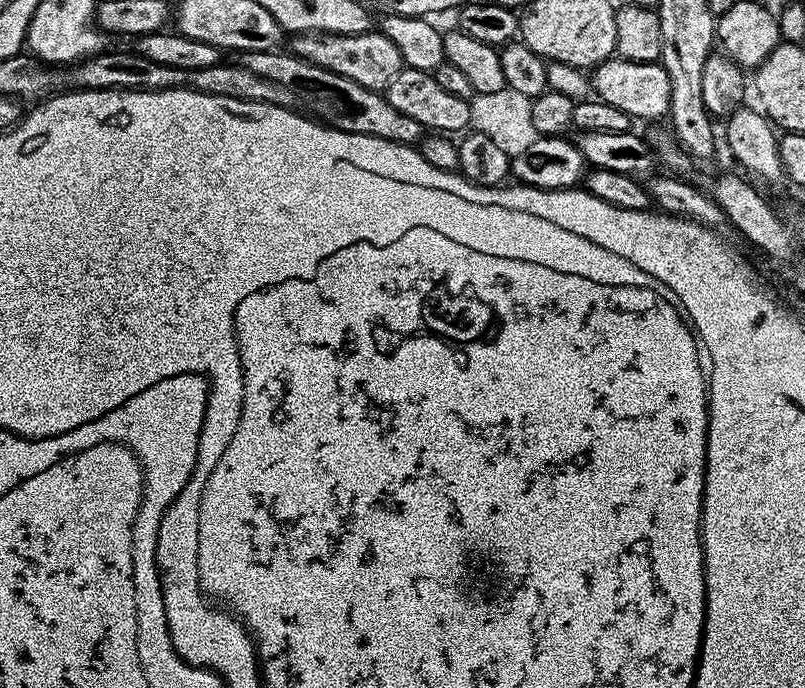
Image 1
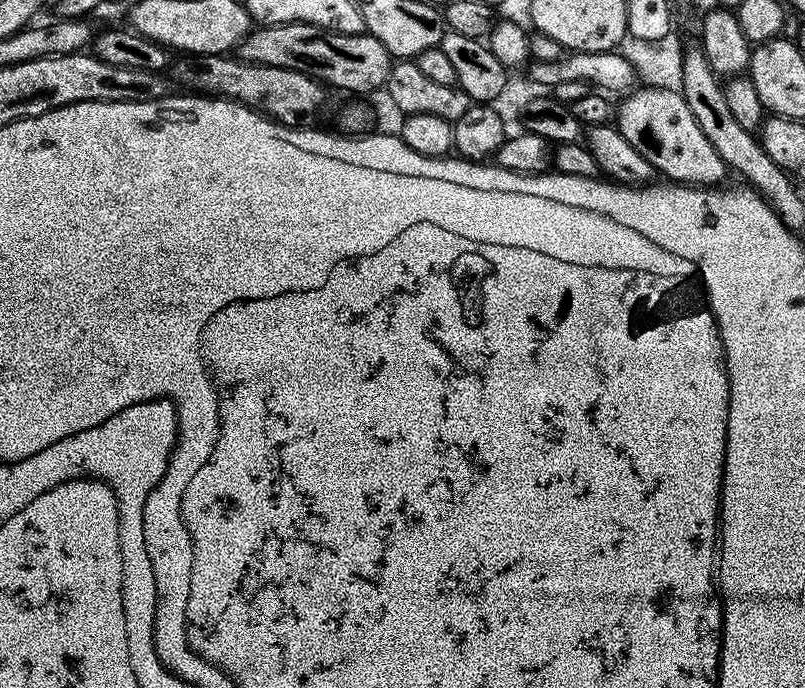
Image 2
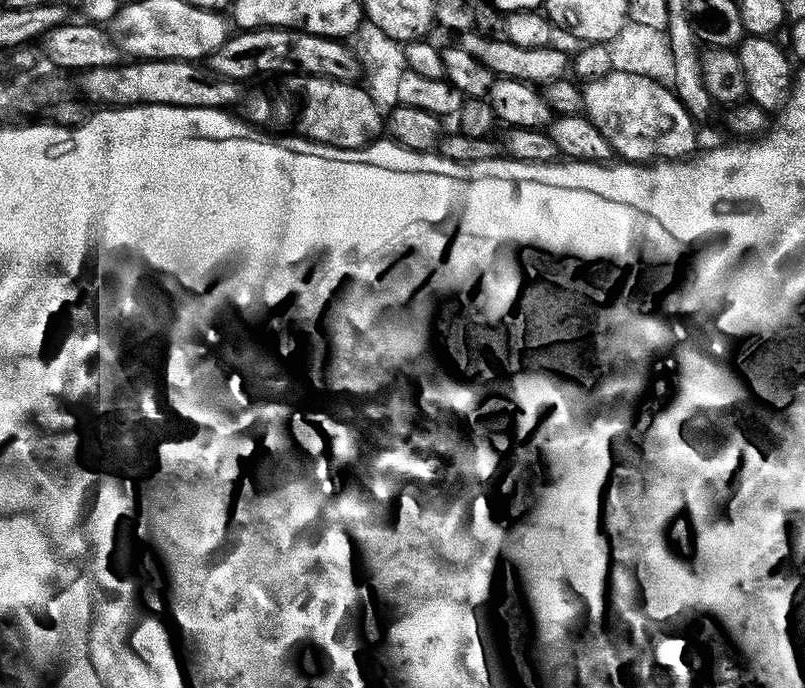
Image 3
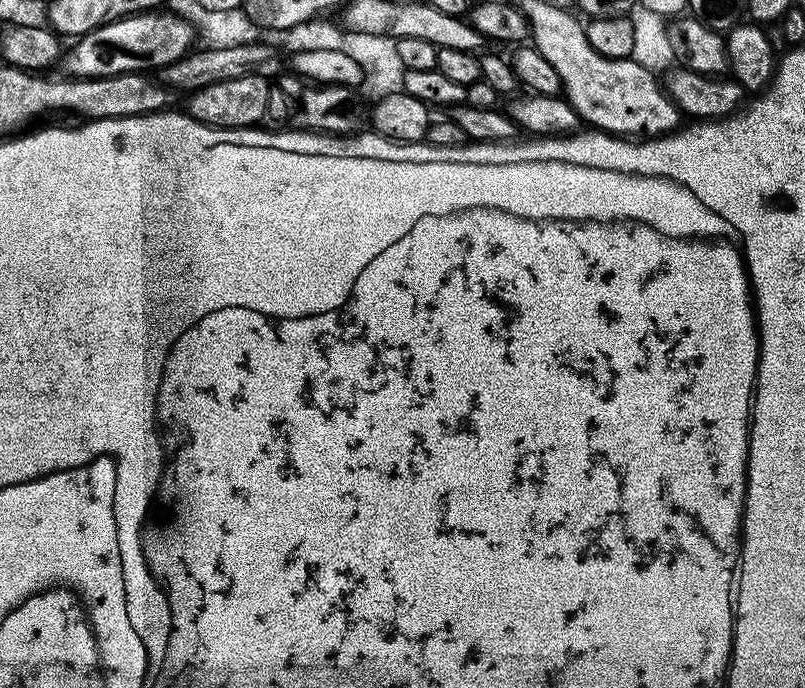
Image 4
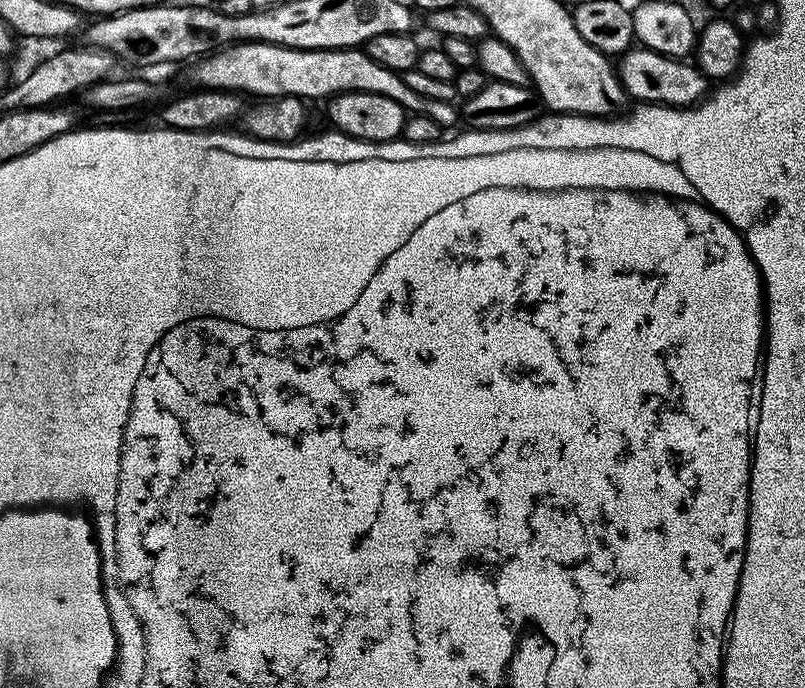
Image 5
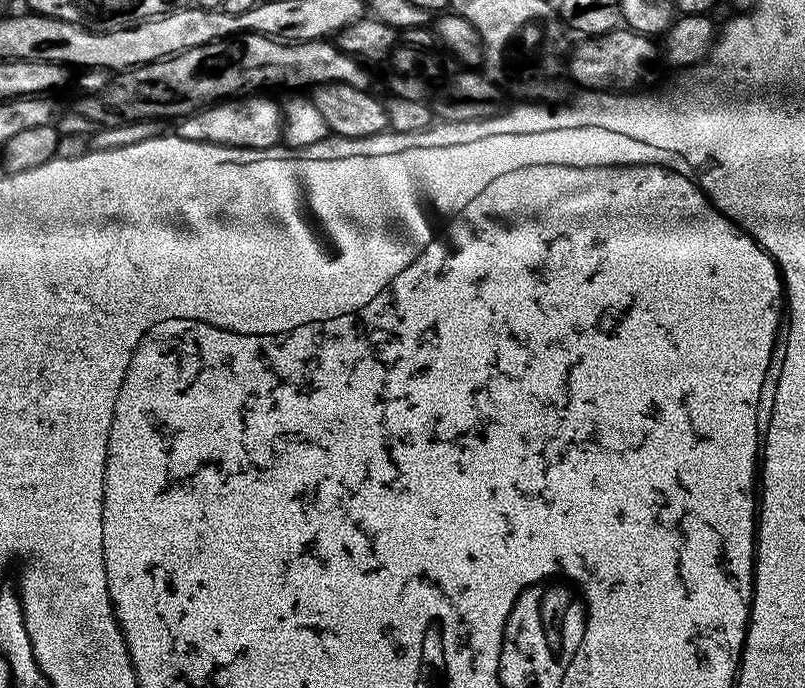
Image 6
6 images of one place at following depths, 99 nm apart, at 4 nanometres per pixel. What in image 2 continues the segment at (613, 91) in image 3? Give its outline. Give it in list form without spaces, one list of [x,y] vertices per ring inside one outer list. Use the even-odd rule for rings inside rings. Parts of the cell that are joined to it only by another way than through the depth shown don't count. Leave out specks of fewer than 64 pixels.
[[[641,87],[641,92],[632,90],[618,104],[614,124],[619,132],[642,156],[650,162],[661,177],[689,186],[716,186],[726,173],[724,159],[710,146],[710,138],[702,134],[702,126],[690,114],[683,95],[660,88]]]

